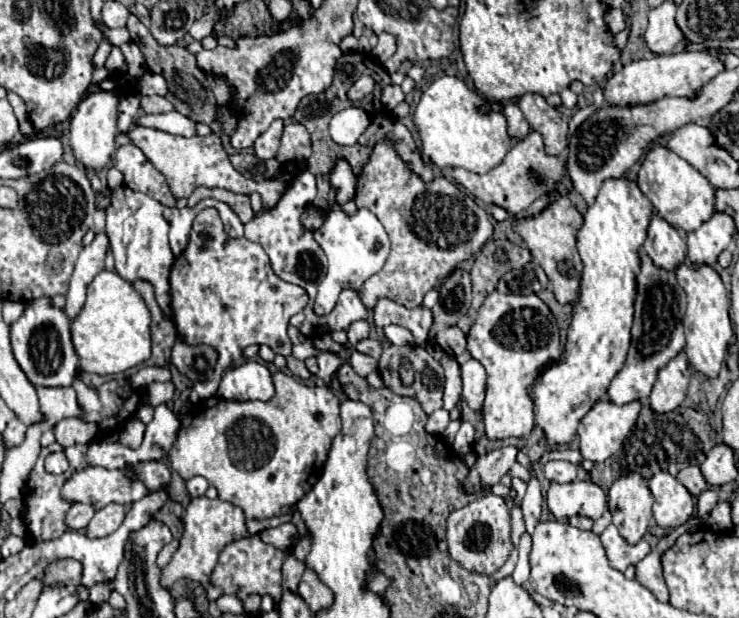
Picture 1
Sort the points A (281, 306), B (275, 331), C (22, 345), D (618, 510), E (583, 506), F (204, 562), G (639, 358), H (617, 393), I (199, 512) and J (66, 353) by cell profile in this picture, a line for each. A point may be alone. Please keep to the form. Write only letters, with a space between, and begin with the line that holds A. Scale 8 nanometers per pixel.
A B
C J
D
E
F I
G H

